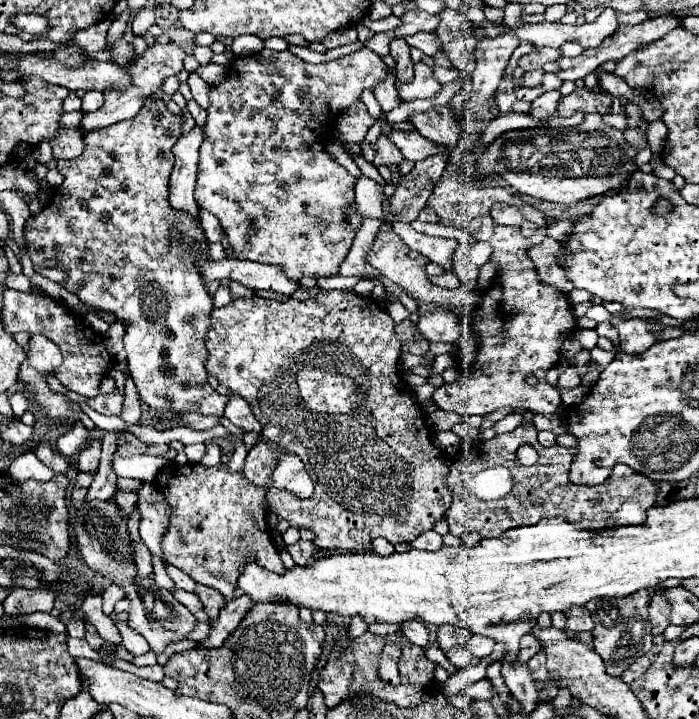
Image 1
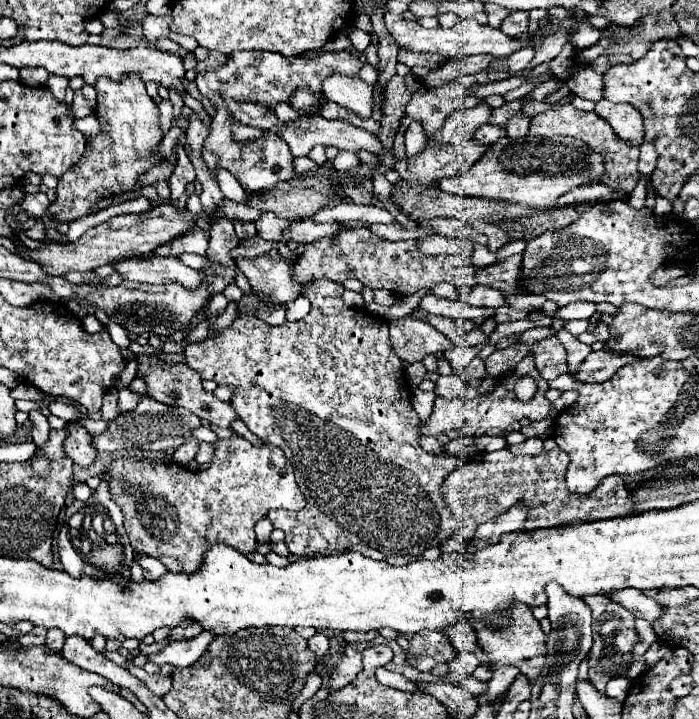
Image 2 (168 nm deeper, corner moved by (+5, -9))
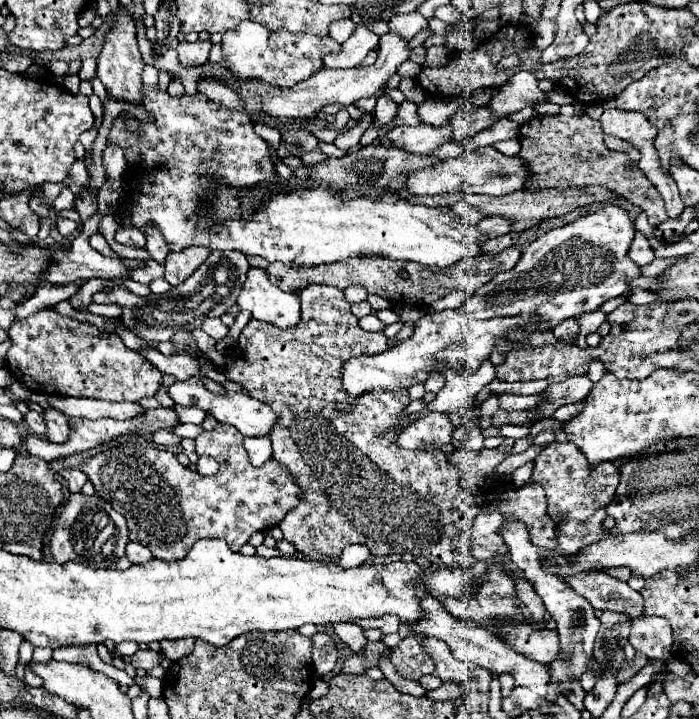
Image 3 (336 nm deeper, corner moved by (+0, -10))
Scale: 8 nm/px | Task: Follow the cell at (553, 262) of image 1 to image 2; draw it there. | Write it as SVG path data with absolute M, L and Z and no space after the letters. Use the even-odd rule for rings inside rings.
M357 226L343 230L335 242L329 240L319 240L309 246L305 246L303 254L297 256L293 264L293 280L297 284L307 284L313 280L331 280L331 282L343 282L349 278L357 278L363 282L363 286L375 290L375 288L387 288L395 294L415 294L423 288L435 288L439 282L451 282L455 286L489 286L497 288L505 294L507 302L513 308L521 306L539 306L545 302L543 296L531 296L523 294L519 290L519 272L521 272L521 254L513 254L497 264L477 268L471 264L469 256L433 256L425 258L417 250L415 240L397 240L397 242L387 242L379 236L375 236L369 228ZM343 234L347 234L343 238Z

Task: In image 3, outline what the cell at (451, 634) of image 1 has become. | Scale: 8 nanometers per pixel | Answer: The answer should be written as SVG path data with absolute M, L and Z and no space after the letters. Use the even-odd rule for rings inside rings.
M414 633L406 639L400 641L400 645L396 645L390 653L390 659L396 667L396 671L406 677L406 679L414 679L418 681L420 677L434 673L436 665L432 661L432 657L424 651L422 641L426 639L426 635Z

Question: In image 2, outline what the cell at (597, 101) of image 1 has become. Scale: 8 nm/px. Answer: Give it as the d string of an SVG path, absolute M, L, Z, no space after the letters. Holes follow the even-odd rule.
M565 104L557 110L547 110L543 114L537 114L529 126L529 136L533 138L549 138L549 136L573 136L583 140L593 152L603 154L605 160L605 172L601 174L601 178L597 178L597 182L587 182L587 184L603 184L607 188L617 188L621 192L621 196L627 196L637 180L639 180L639 172L637 172L637 160L639 160L639 148L633 148L631 144L615 138L611 126L607 122L603 122L595 112L583 112L583 110L573 110L573 106L565 108Z

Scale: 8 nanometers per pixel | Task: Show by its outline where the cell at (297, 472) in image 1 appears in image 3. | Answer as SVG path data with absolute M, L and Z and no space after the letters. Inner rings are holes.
M218 425L216 431L204 431L196 437L196 451L198 455L210 455L220 463L220 469L216 475L200 475L196 471L188 471L188 467L182 467L176 459L176 455L168 449L160 449L154 445L118 445L104 453L98 453L90 459L86 459L80 469L88 475L88 479L96 487L96 495L112 503L114 509L118 509L130 529L130 539L138 541L154 553L156 559L174 563L178 559L184 559L190 551L190 547L204 537L220 537L228 543L232 551L240 551L242 545L248 543L248 539L258 531L268 531L276 527L284 515L294 509L302 499L302 489L278 463L276 459L268 459L262 467L250 465L250 459L246 455L246 449L242 445L242 433L234 431L234 427Z

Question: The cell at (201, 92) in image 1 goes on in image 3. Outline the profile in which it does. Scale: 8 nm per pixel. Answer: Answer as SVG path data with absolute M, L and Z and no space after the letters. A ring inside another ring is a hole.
M212 251L210 257L184 283L172 287L162 295L150 293L148 297L140 297L128 291L124 285L118 285L112 291L94 293L94 303L116 303L122 309L122 323L140 339L154 343L170 341L176 331L194 331L208 317L222 317L224 311L236 303L248 269L250 265L246 261L246 255L242 255L240 251Z

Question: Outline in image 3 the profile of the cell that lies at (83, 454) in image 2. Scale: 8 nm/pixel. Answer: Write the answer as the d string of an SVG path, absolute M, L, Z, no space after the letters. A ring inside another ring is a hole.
M46 409L46 425L48 425L48 439L52 443L66 443L70 437L70 417L58 409Z

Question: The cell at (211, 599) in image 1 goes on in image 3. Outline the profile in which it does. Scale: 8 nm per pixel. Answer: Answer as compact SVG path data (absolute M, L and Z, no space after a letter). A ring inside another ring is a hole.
M174 639L174 641L160 641L162 651L166 655L166 659L176 661L182 659L184 655L190 655L194 649L194 639Z

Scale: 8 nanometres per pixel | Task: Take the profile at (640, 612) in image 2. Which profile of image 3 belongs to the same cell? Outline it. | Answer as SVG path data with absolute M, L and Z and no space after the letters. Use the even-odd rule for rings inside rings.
M594 571L594 575L574 575L574 579L564 579L564 581L578 595L586 597L596 609L620 611L632 619L644 615L642 595L630 589L626 581L614 579L600 571Z

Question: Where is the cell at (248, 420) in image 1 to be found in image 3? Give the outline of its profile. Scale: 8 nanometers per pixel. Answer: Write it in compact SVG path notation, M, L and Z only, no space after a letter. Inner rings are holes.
M260 435L260 437L244 437L244 447L246 447L248 457L250 457L250 463L254 467L260 467L266 459L272 457L270 439L266 435Z

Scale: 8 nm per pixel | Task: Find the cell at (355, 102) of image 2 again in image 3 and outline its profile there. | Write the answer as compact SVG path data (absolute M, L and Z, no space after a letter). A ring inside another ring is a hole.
M358 25L356 31L352 33L352 37L342 43L342 51L338 55L326 55L324 65L326 67L360 67L360 63L364 61L364 57L368 55L370 49L374 49L378 45L378 35L372 33L370 29L366 29L364 25Z

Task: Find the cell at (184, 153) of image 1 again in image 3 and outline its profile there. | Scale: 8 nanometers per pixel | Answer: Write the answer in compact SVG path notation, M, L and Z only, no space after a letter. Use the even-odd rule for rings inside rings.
M186 247L186 251L170 251L164 263L164 279L176 287L180 285L186 277L192 275L194 269L200 267L202 261L206 261L206 257L212 251L208 247Z

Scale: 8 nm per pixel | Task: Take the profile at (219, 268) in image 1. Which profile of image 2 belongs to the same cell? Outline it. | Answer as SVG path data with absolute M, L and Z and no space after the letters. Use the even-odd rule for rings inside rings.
M133 256L125 258L125 262L113 264L115 272L121 274L123 280L141 282L141 284L171 284L177 282L185 288L197 288L203 284L203 274L185 266L179 258L161 258L161 256Z

